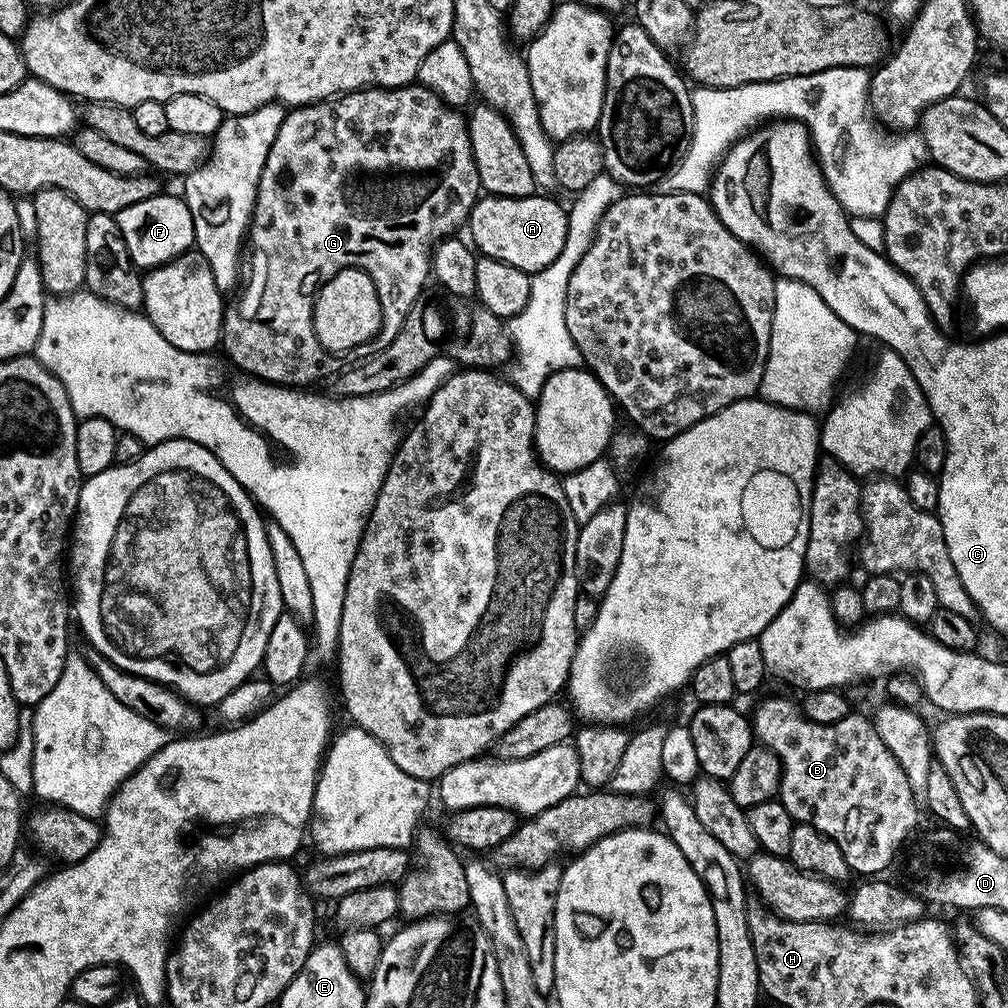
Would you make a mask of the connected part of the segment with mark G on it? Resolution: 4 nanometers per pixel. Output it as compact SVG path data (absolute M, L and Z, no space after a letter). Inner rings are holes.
M413 82L401 88L361 88L358 92L345 92L330 100L321 100L318 104L305 104L302 108L292 108L285 115L282 126L278 130L278 138L274 138L274 146L270 146L270 154L266 158L266 166L262 166L262 178L256 191L256 205L252 211L252 226L248 230L247 243L252 248L252 265L247 265L246 280L248 285L244 293L236 301L229 303L224 310L224 335L222 348L228 351L227 359L245 368L249 377L263 380L266 384L287 386L293 390L311 389L311 384L331 381L342 371L341 357L333 355L323 348L318 338L310 334L310 301L331 277L333 273L344 268L360 268L373 279L381 300L381 328L370 344L372 352L381 352L398 338L398 330L402 330L402 322L406 322L406 314L421 299L420 291L424 283L430 280L430 257L434 245L465 227L472 208L475 206L482 189L478 170L474 162L474 154L470 146L468 121L455 107L449 107L430 89L419 82Z

